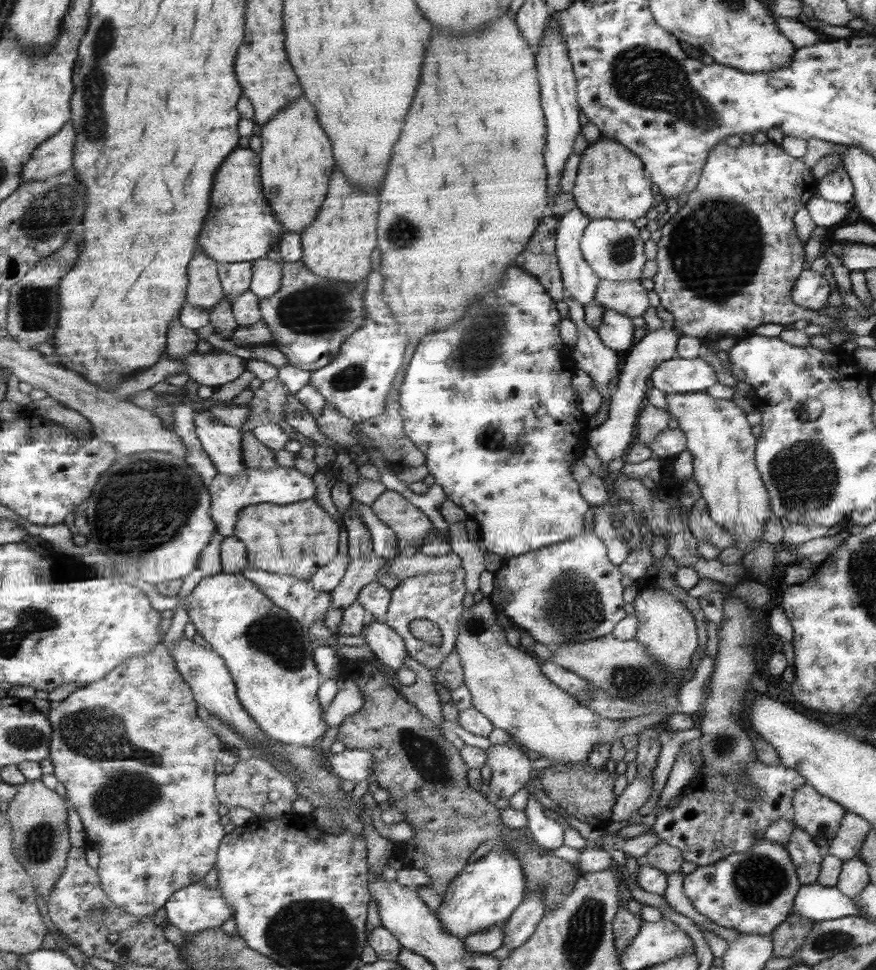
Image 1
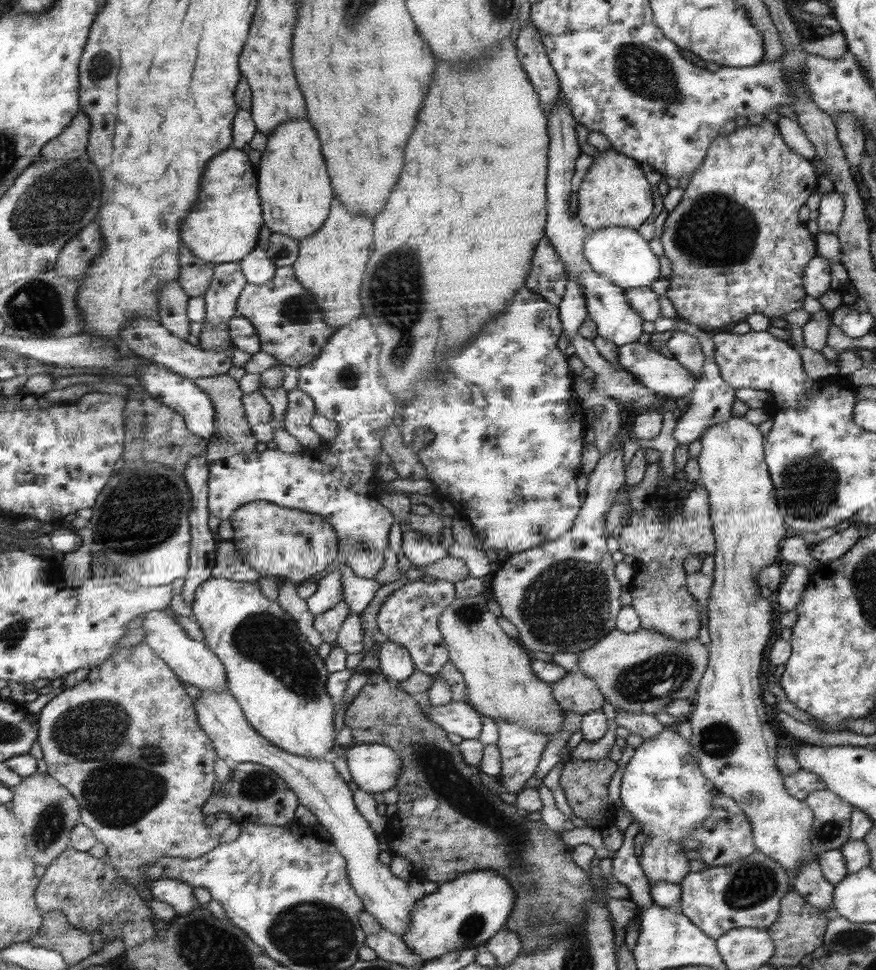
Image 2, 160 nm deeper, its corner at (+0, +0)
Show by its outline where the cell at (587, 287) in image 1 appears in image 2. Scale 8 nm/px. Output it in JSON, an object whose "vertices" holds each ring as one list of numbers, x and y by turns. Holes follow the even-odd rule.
{"vertices":[[568,276,566,278,564,295,556,307,559,308,559,320,563,322,564,352,571,356,574,354,574,350,569,341,578,334,581,323,588,316,586,301,583,300,580,286,574,280,570,280]]}

